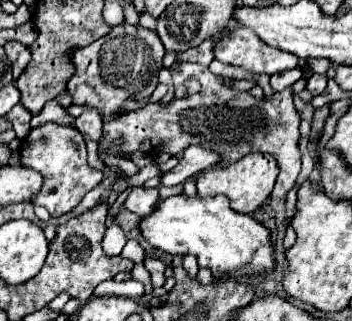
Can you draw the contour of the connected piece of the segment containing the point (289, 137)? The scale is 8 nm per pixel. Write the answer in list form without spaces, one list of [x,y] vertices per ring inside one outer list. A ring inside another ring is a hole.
[[[181,63],[173,71],[173,85],[181,85],[185,81],[185,69],[191,69],[191,73],[203,83],[203,89],[197,95],[189,95],[185,99],[175,97],[167,105],[147,105],[139,111],[121,115],[121,119],[105,121],[103,135],[109,141],[115,141],[123,135],[123,153],[141,151],[145,155],[179,155],[189,145],[201,145],[221,157],[221,161],[213,167],[229,167],[247,153],[269,153],[279,163],[279,177],[271,197],[285,197],[301,171],[301,153],[297,149],[301,117],[293,105],[293,87],[277,91],[269,99],[257,99],[251,93],[227,89],[217,75],[213,75],[207,67],[195,63]]]

